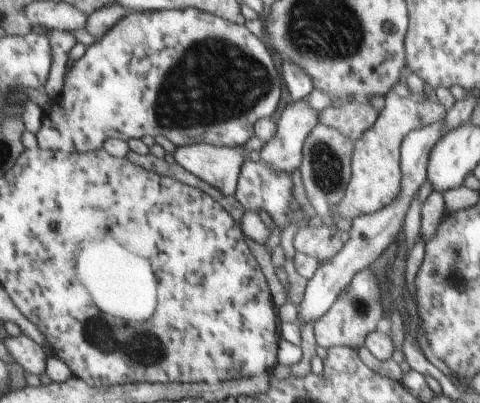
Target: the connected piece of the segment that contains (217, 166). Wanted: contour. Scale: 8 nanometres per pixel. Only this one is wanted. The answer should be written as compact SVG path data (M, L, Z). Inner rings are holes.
M194 143L175 148L175 162L194 176L232 196L247 153L234 147L219 147L210 143Z

